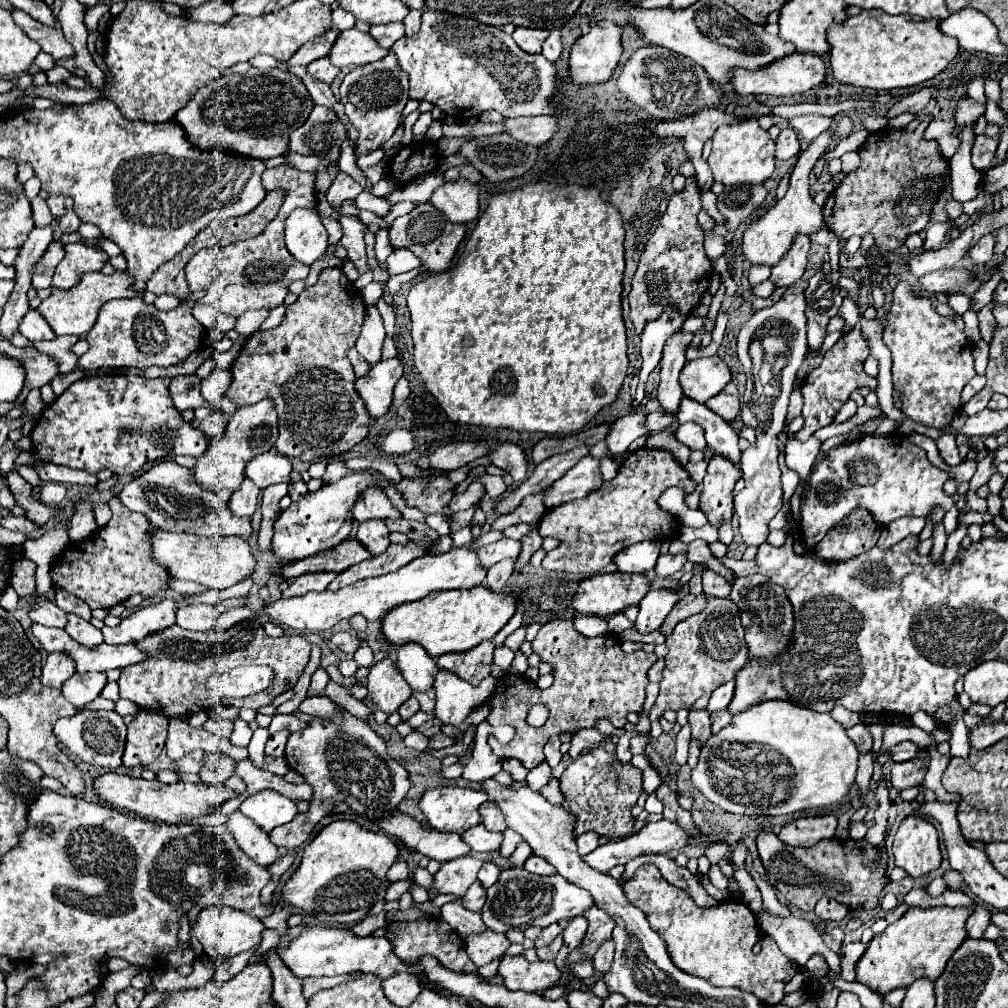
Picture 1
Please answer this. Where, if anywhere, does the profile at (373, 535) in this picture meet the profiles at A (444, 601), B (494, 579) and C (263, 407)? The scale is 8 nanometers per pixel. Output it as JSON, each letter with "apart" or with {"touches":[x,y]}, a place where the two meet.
{"A":"apart","B":"apart","C":"apart"}

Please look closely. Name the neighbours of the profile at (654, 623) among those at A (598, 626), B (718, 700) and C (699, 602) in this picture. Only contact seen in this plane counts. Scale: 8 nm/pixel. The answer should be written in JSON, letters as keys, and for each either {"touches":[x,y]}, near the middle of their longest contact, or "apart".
{"A":"apart","B":"apart","C":{"touches":[667,614]}}

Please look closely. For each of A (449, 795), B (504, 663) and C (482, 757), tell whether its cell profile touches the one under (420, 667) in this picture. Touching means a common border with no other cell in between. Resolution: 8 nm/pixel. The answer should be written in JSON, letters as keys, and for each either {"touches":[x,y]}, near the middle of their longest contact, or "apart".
{"A":"apart","B":"apart","C":"apart"}

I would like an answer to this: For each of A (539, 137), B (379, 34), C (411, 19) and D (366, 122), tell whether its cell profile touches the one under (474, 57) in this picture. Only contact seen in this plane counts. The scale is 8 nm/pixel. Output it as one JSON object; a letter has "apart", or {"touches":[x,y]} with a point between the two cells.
{"A":{"touches":[528,115]},"B":{"touches":[395,42]},"C":{"touches":[419,27]},"D":{"touches":[403,70]}}

